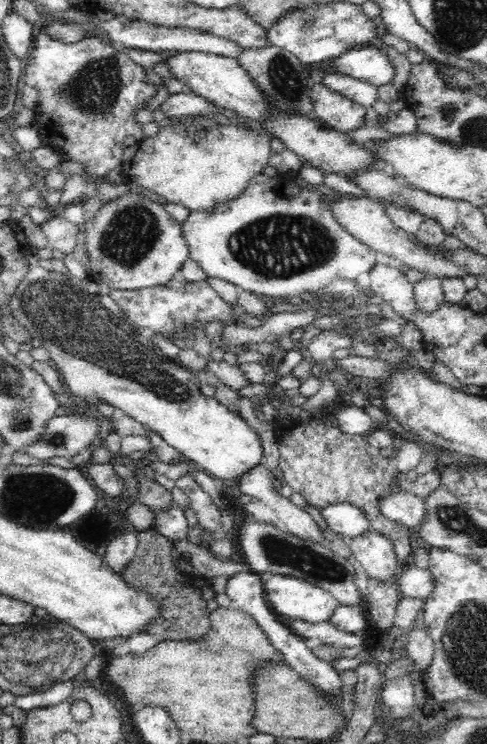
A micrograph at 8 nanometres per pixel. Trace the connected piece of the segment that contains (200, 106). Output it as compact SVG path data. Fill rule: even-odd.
M194 92L171 94L159 106L159 109L169 119L181 119L192 115L210 115L212 112L229 114L224 108L208 101L204 97L198 96Z

